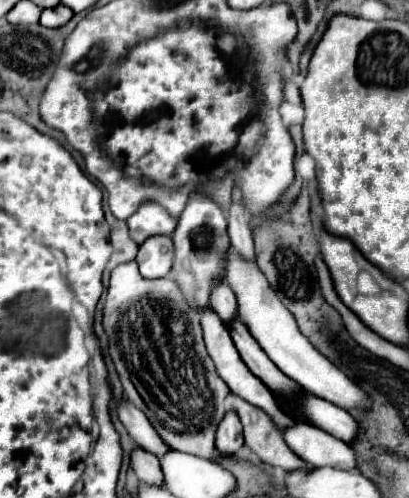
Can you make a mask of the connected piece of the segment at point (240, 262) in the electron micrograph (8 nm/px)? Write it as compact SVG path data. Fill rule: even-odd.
M230 247L226 253L226 259L224 259L224 279L236 295L238 317L244 321L250 335L266 351L266 355L272 359L272 363L280 371L284 371L284 375L294 379L306 393L328 399L330 403L340 405L342 409L364 407L364 395L362 395L360 387L354 387L354 383L342 371L336 371L336 367L332 367L332 363L328 359L324 359L324 355L320 355L308 343L308 339L304 339L304 335L300 335L290 311L280 303L280 299L272 291L268 279L264 277L264 273L258 269L258 265L254 261L242 259ZM326 391L332 391L332 393L326 393Z

